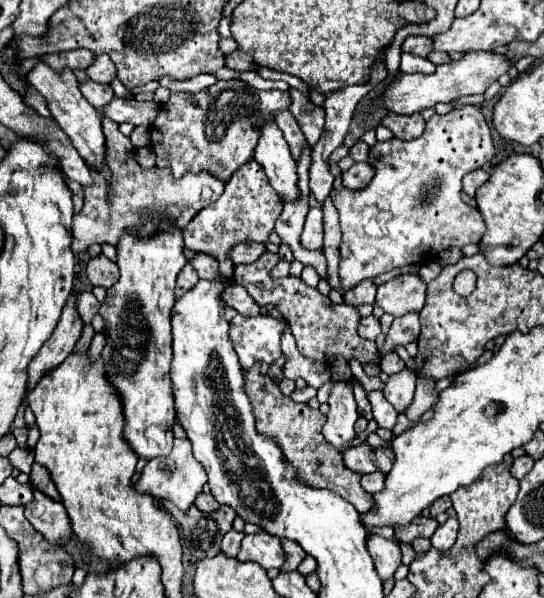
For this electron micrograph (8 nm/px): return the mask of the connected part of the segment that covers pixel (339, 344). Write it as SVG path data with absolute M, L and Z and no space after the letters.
M266 251L258 261L250 265L234 265L234 275L236 283L244 285L246 291L258 301L258 305L272 303L288 321L294 337L298 351L324 365L332 365L338 357L344 357L348 363L352 359L360 361L362 367L374 363L380 365L380 353L376 349L376 343L366 341L358 335L358 323L360 323L360 313L356 307L350 307L346 303L334 305L326 295L322 295L316 287L306 285L300 277L282 277L274 279L270 273L276 267L278 255Z

